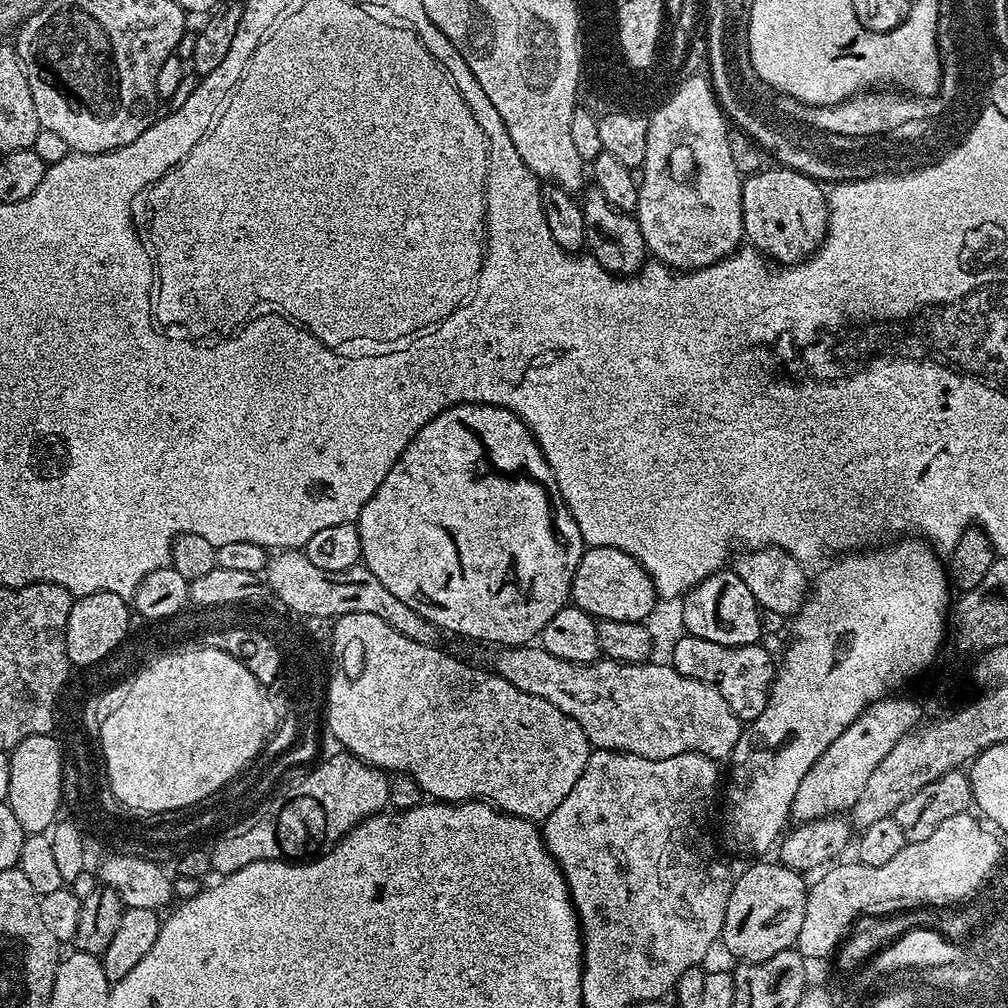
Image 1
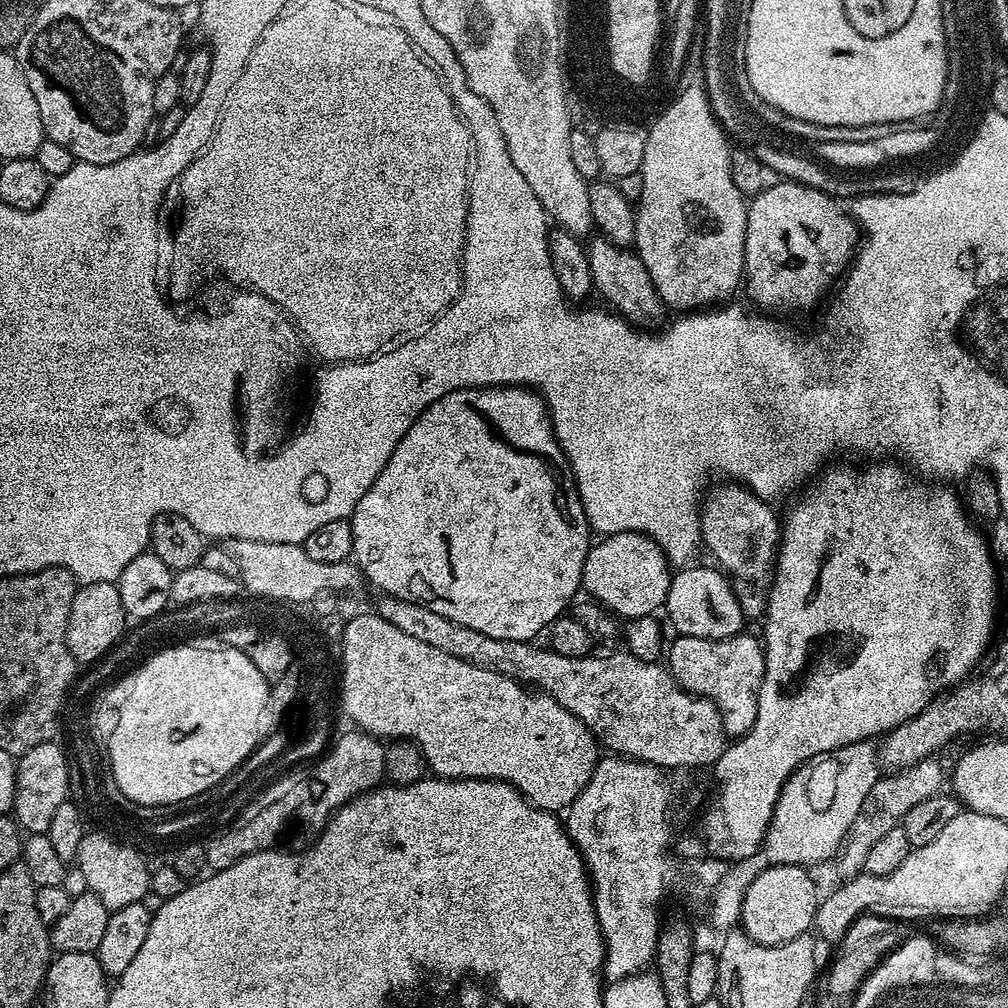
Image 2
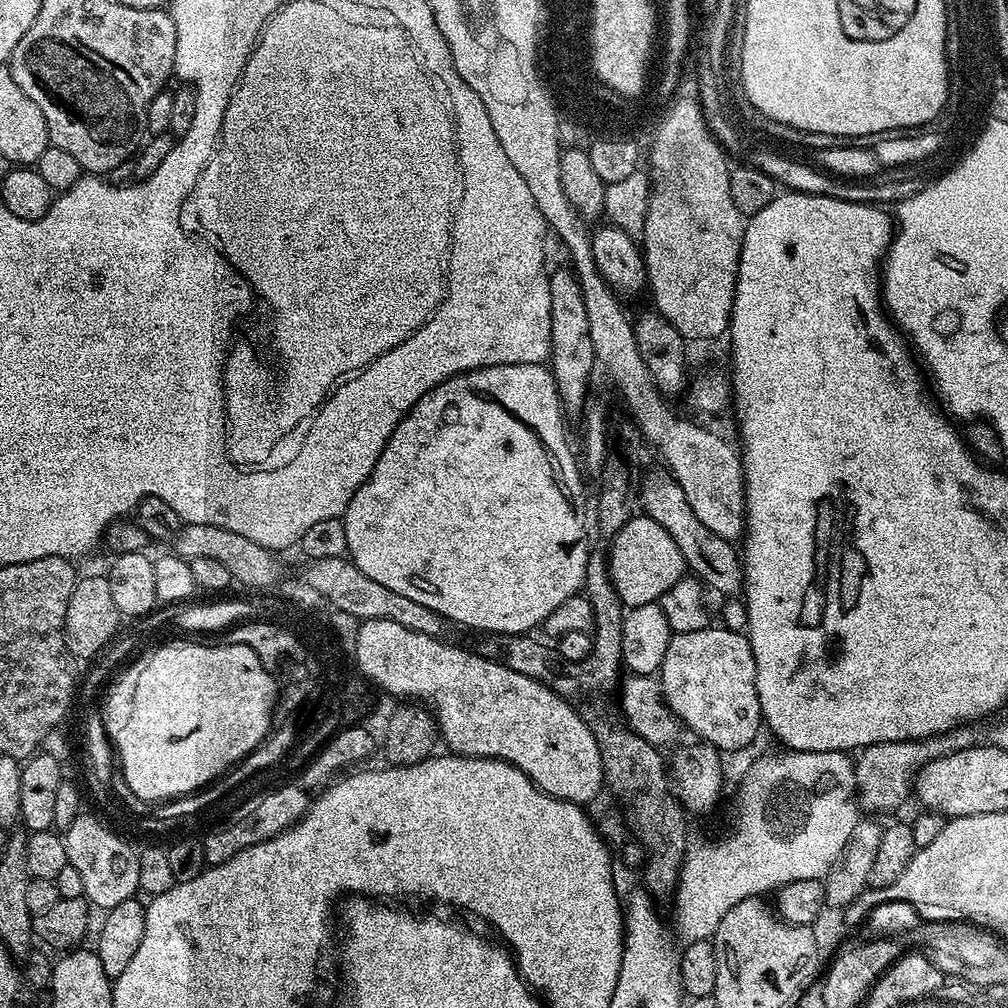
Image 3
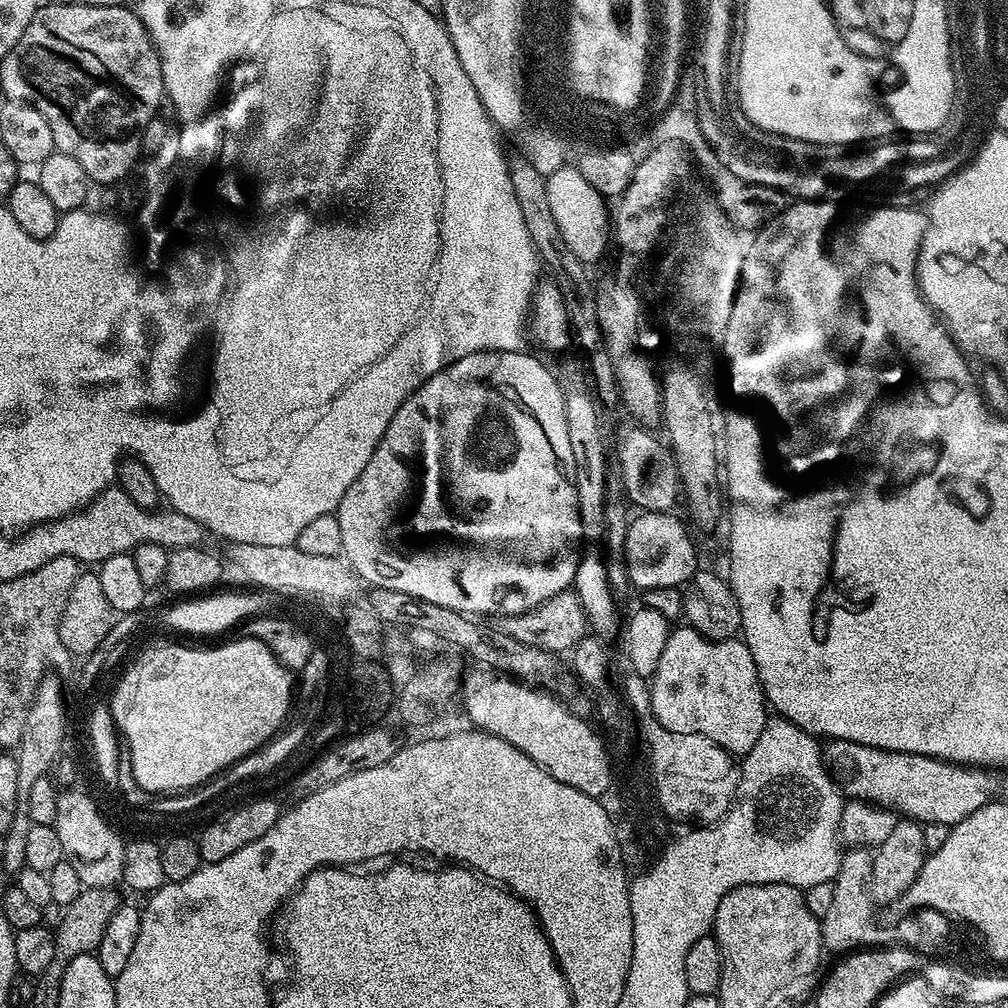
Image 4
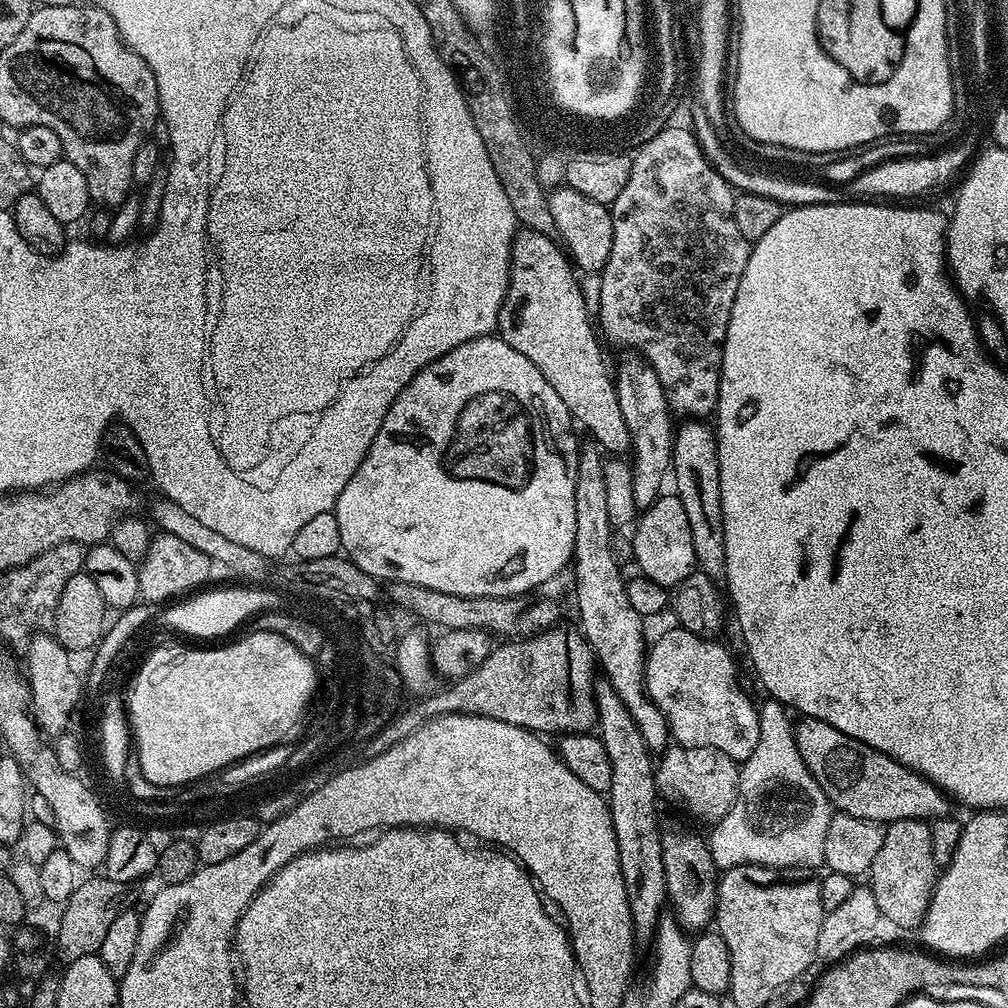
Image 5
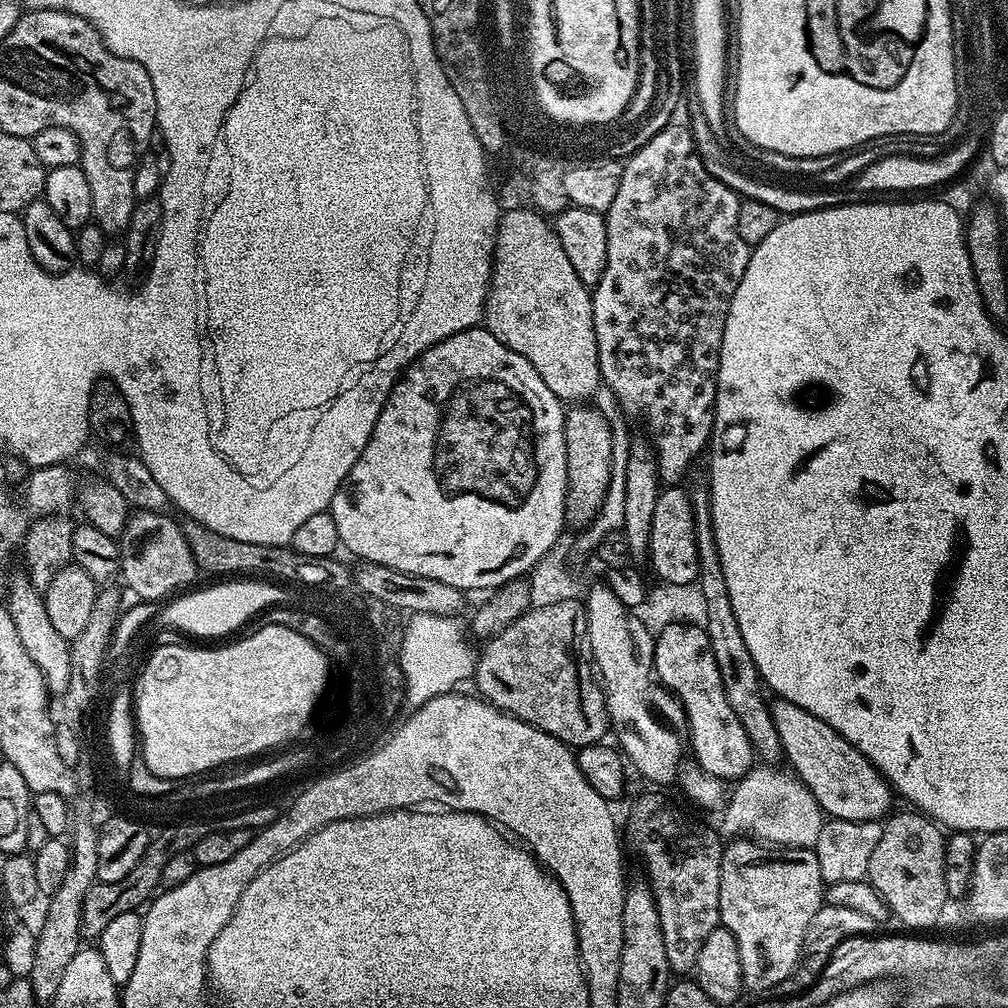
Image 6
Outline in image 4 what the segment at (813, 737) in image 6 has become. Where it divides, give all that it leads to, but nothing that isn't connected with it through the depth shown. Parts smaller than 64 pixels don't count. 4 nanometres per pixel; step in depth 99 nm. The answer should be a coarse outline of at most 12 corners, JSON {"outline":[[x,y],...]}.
{"outline":[[849,740],[823,745],[845,797],[919,822],[993,803],[991,771]]}

